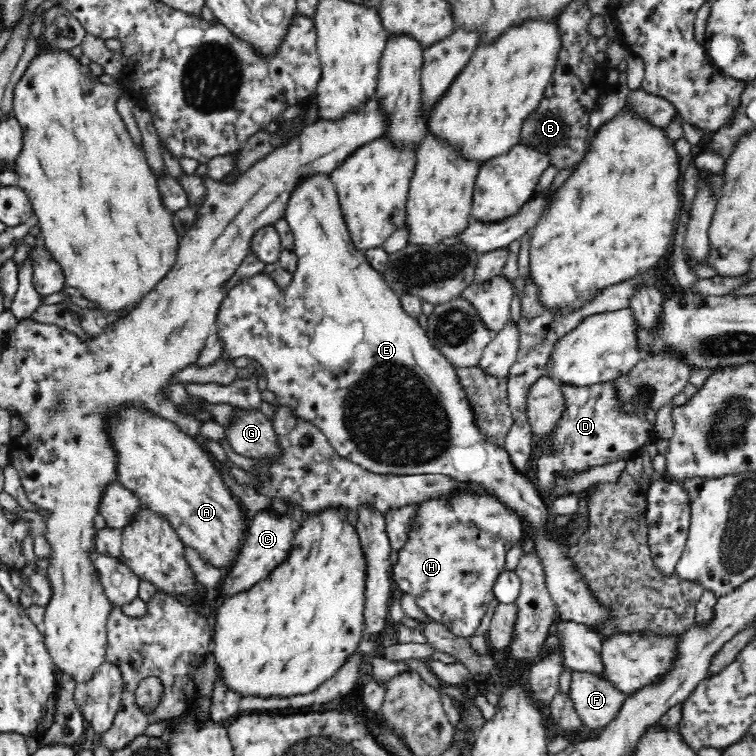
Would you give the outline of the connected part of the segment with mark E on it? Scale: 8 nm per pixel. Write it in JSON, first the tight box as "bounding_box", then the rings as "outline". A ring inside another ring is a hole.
{"bounding_box":[214,174,613,637],"outline":[[[314,174],[314,176],[310,176],[309,179],[302,180],[300,186],[298,186],[298,188],[296,188],[296,190],[294,190],[293,194],[290,196],[290,202],[288,203],[288,206],[286,208],[284,218],[288,221],[291,234],[294,237],[294,252],[298,256],[297,267],[296,270],[294,270],[292,280],[290,284],[286,286],[286,288],[282,288],[280,285],[277,284],[277,281],[274,280],[272,276],[265,275],[264,273],[259,273],[258,275],[252,276],[250,279],[244,280],[238,287],[235,287],[232,291],[229,291],[226,294],[226,296],[223,298],[223,301],[221,302],[219,314],[217,315],[217,320],[214,325],[214,331],[217,332],[218,336],[222,339],[223,342],[224,349],[222,350],[221,358],[223,358],[224,360],[233,361],[238,357],[245,356],[252,360],[255,360],[256,362],[259,362],[263,367],[266,379],[268,380],[267,389],[275,394],[275,403],[280,405],[288,405],[294,408],[294,411],[296,411],[296,415],[310,421],[310,423],[314,424],[314,426],[318,427],[320,431],[322,431],[322,433],[326,435],[326,438],[329,440],[329,443],[334,447],[334,450],[340,456],[346,457],[348,460],[354,462],[354,464],[357,464],[359,467],[364,468],[364,470],[383,475],[409,475],[410,473],[418,473],[419,475],[444,475],[449,476],[451,479],[454,479],[458,483],[477,484],[479,487],[482,487],[485,492],[491,494],[492,496],[495,496],[495,498],[498,499],[506,508],[509,508],[511,511],[514,511],[515,515],[522,520],[522,523],[526,524],[526,529],[530,529],[530,532],[532,532],[532,534],[529,534],[527,536],[531,537],[532,544],[534,545],[533,553],[538,557],[538,560],[542,565],[545,576],[545,585],[547,591],[549,592],[549,595],[551,596],[551,599],[555,602],[559,616],[558,619],[563,620],[567,623],[582,624],[584,626],[587,626],[592,632],[599,633],[600,636],[604,637],[606,624],[609,624],[610,616],[613,616],[613,612],[612,609],[608,607],[608,605],[602,603],[602,601],[598,599],[596,595],[594,595],[593,589],[590,588],[589,580],[586,579],[584,575],[582,575],[582,571],[578,569],[577,565],[574,564],[573,557],[570,556],[571,543],[568,542],[568,538],[570,538],[572,534],[576,534],[576,531],[572,532],[572,530],[570,530],[571,525],[568,528],[561,529],[558,528],[558,526],[552,526],[552,524],[550,524],[550,514],[548,514],[550,510],[548,510],[548,506],[546,505],[547,502],[544,502],[545,495],[541,492],[541,489],[537,487],[532,469],[528,471],[518,470],[518,468],[514,467],[513,460],[510,459],[510,453],[506,451],[506,447],[500,447],[500,445],[488,442],[488,438],[486,438],[486,435],[482,433],[482,429],[480,428],[480,425],[478,425],[478,422],[476,420],[476,415],[474,415],[473,404],[470,402],[469,397],[466,395],[464,386],[461,384],[457,371],[458,368],[454,367],[454,365],[436,347],[433,346],[433,344],[430,342],[430,337],[427,335],[426,330],[424,330],[424,328],[420,326],[417,318],[410,317],[409,314],[405,312],[400,296],[398,296],[393,289],[389,288],[389,285],[385,282],[385,279],[377,270],[377,268],[373,268],[373,266],[370,265],[370,262],[365,258],[363,252],[354,245],[352,235],[350,235],[350,230],[348,228],[348,225],[346,225],[346,221],[344,220],[345,216],[342,212],[342,207],[340,206],[335,186],[332,184],[332,181],[329,179],[329,176]]]}

